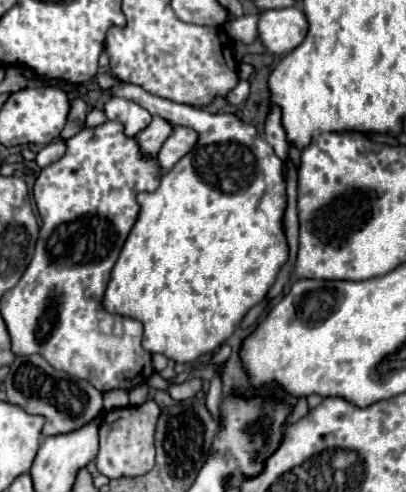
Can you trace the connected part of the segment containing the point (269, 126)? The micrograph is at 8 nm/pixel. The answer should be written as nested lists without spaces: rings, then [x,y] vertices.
[[[271,106],[271,108],[269,108],[267,120],[265,120],[265,142],[267,142],[269,146],[273,146],[275,154],[277,154],[281,160],[287,158],[289,142],[287,142],[285,128],[283,128],[283,124],[281,124],[281,110],[279,110],[279,106]]]

